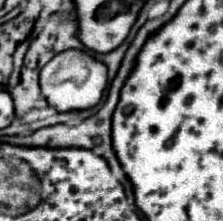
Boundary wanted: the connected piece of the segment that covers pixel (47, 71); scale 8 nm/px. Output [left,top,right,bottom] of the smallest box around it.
[40,49,108,111]

